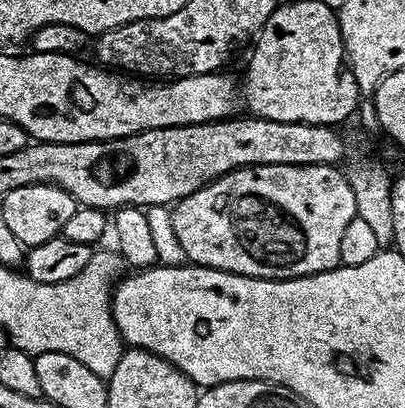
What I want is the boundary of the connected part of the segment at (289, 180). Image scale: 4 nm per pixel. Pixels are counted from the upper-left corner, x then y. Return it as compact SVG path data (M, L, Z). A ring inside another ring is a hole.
M265 164L264 166L243 166L239 170L229 172L217 180L213 180L208 186L203 186L197 192L185 196L181 201L174 203L171 214L171 230L175 233L175 242L183 249L183 254L188 263L204 266L205 268L217 268L221 272L233 272L241 276L253 276L254 278L300 278L301 276L313 276L317 272L329 272L336 270L341 265L341 239L349 220L356 218L357 203L353 196L353 188L350 187L348 175L338 165L330 166L282 166L281 164Z

